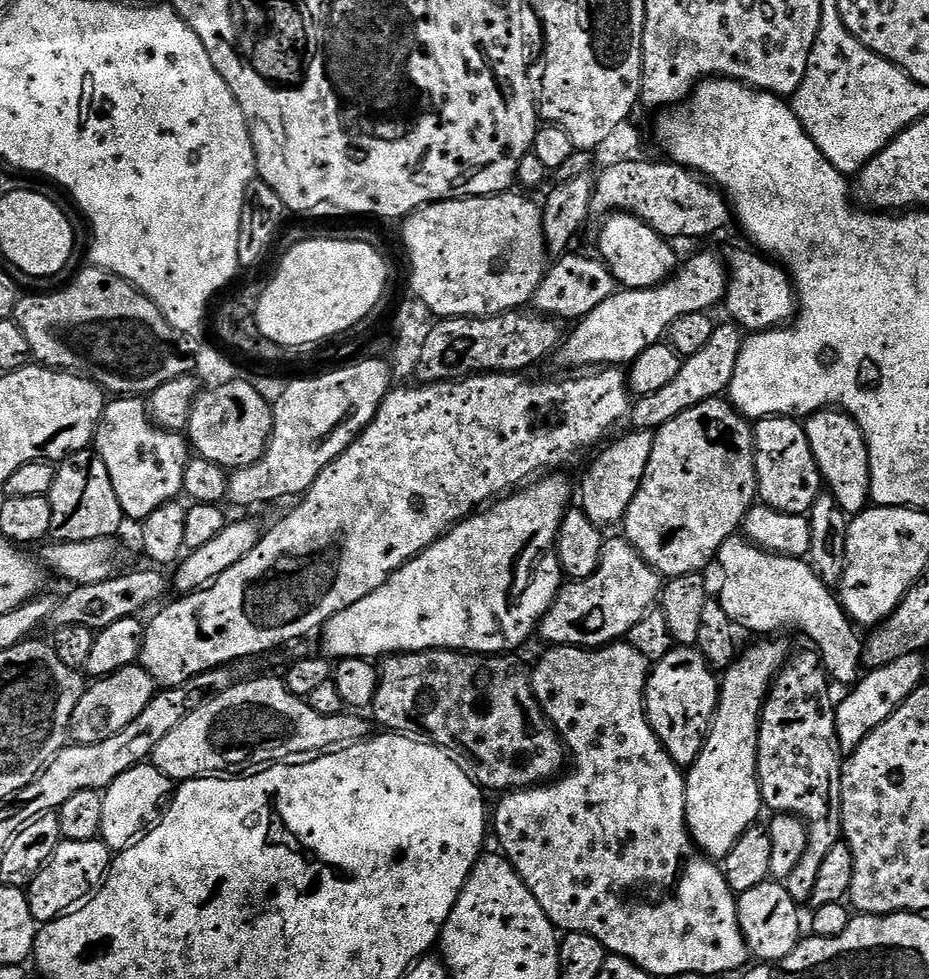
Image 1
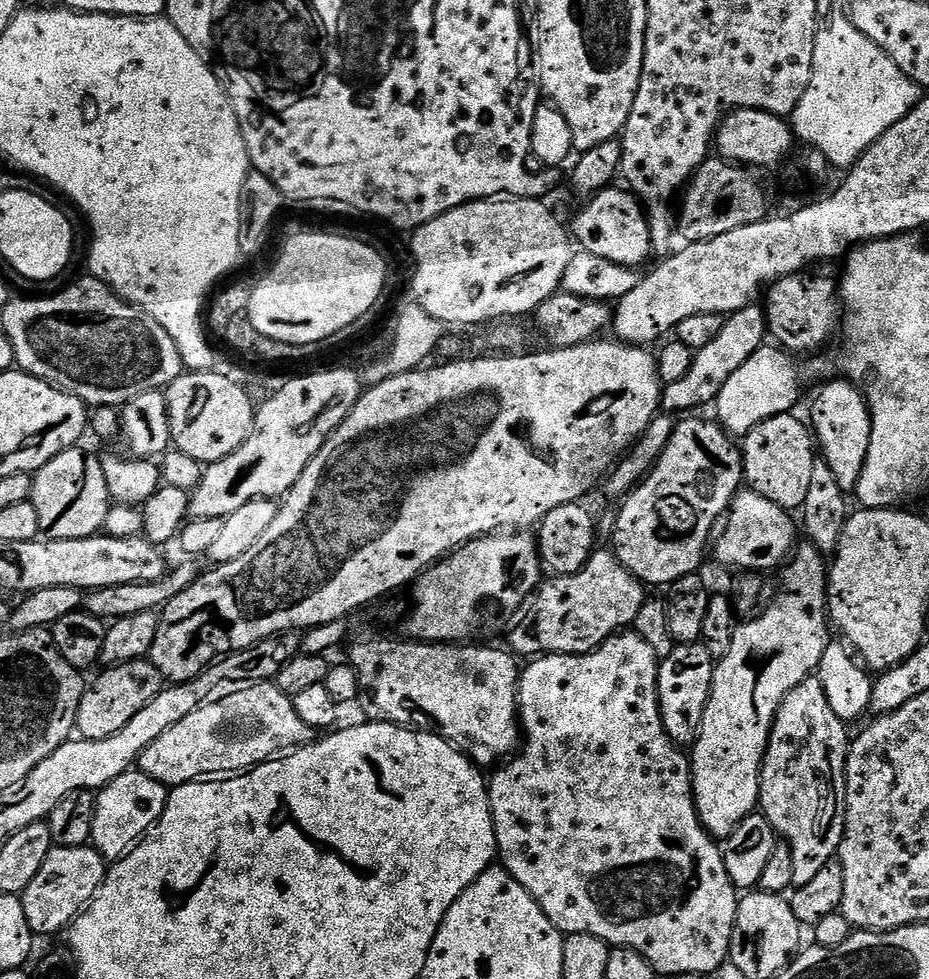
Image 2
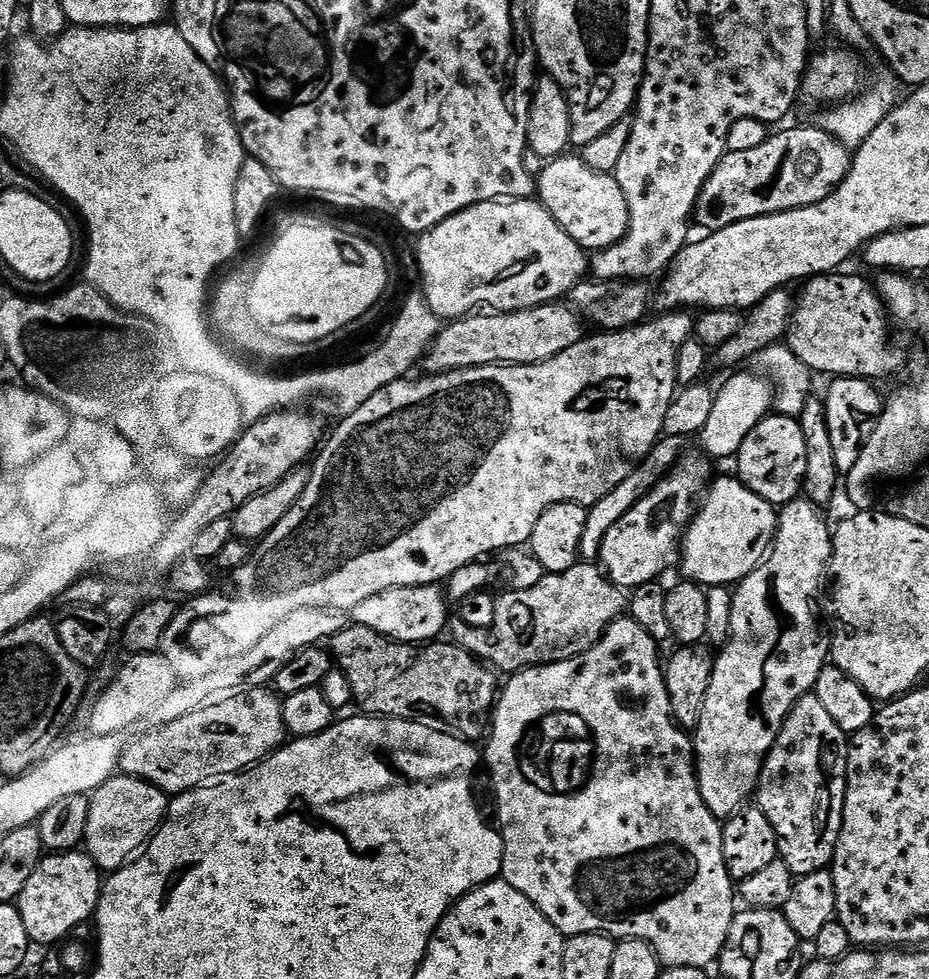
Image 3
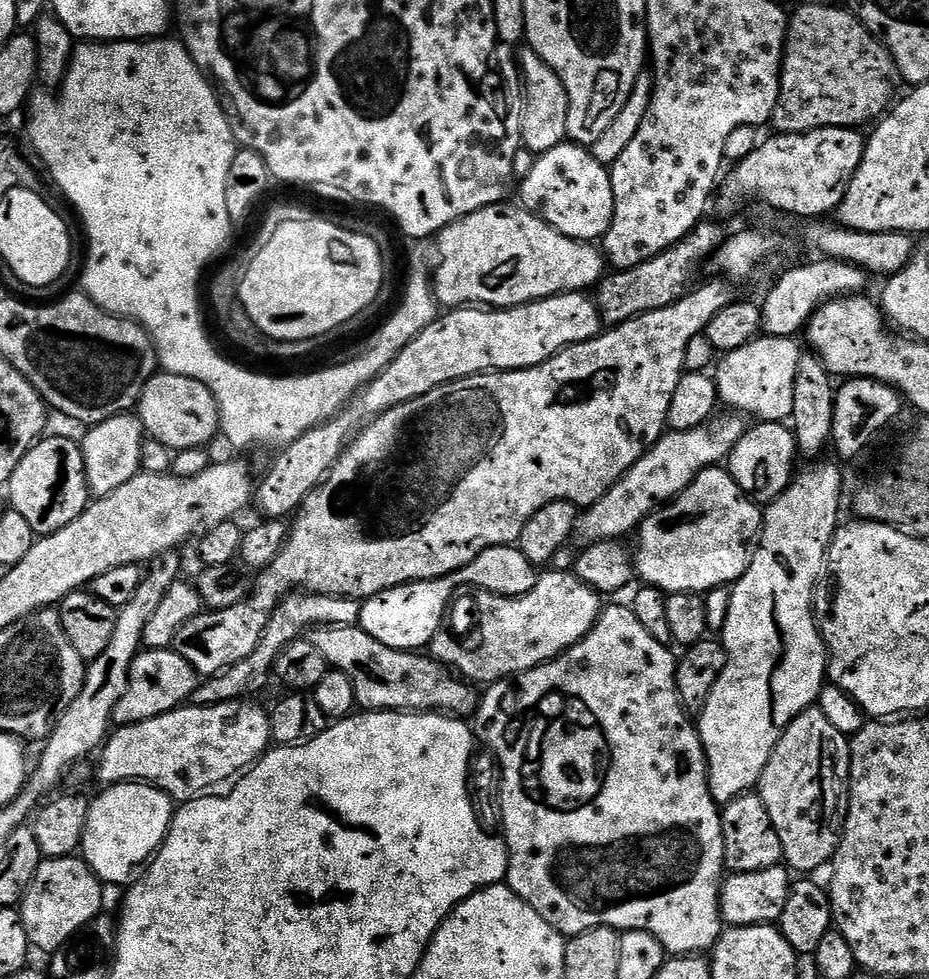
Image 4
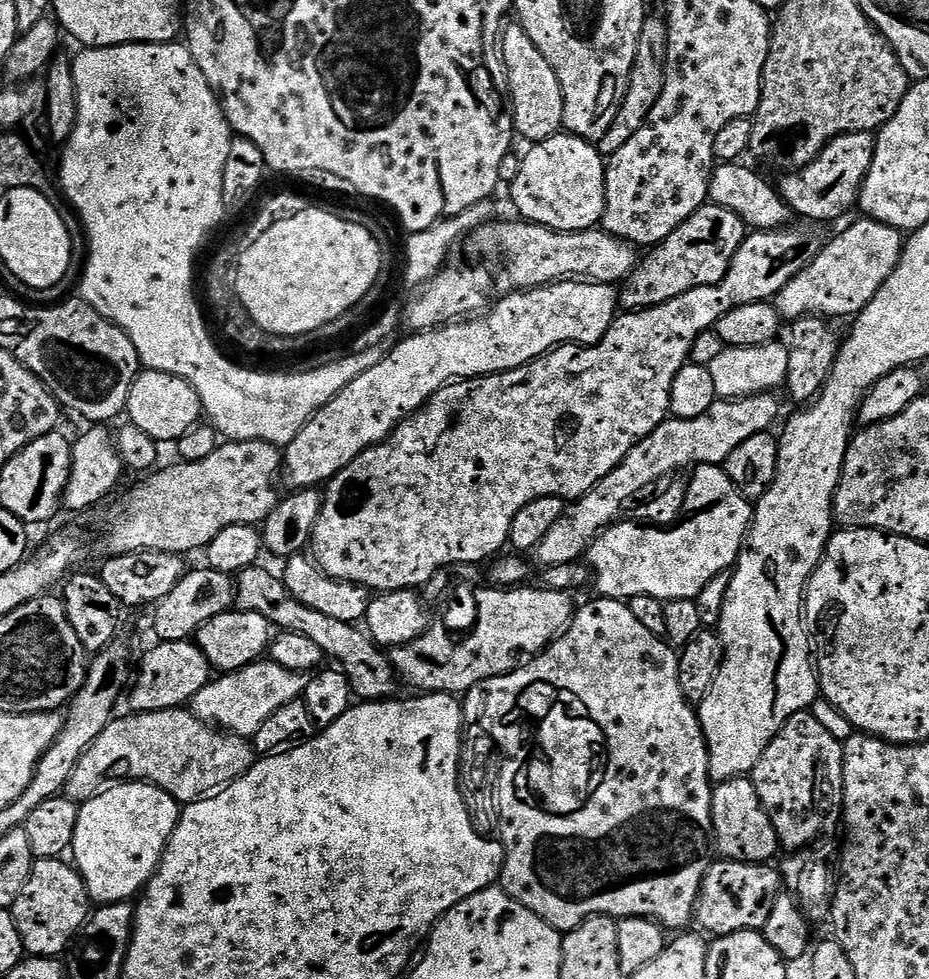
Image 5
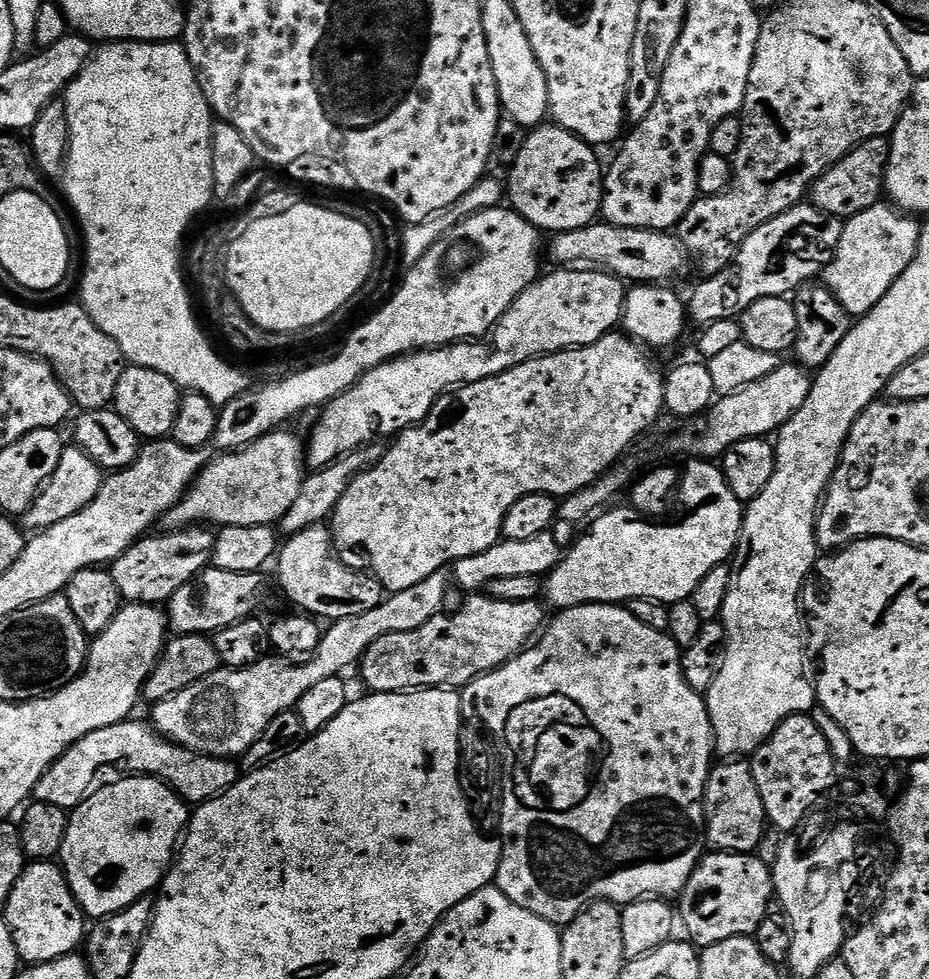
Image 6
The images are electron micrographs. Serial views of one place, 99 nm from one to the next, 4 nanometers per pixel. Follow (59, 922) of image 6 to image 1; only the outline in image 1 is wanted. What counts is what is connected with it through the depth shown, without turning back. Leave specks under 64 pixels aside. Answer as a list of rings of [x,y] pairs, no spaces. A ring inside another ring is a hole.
[[[97,838],[86,842],[61,840],[58,850],[54,850],[54,854],[26,888],[30,910],[37,925],[49,924],[65,912],[85,903],[103,884],[113,859],[113,853],[103,839]]]

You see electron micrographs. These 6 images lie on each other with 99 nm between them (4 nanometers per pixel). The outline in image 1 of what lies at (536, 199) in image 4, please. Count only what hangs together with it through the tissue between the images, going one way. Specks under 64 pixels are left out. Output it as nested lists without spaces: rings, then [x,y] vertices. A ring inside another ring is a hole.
[[[617,212],[605,220],[608,221],[600,228],[598,256],[611,270],[617,285],[625,289],[656,288],[672,277],[678,267],[678,259],[676,260],[676,252],[672,249],[675,247],[665,237],[629,212]]]

